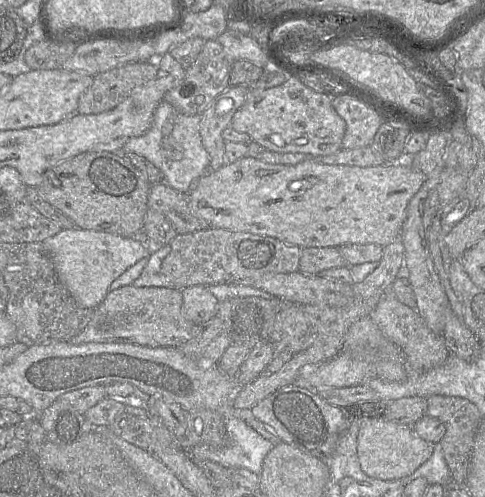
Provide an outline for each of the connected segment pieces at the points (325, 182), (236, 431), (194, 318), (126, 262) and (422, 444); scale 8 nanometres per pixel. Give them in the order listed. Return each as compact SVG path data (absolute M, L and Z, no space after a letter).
M246 156L226 163L216 171L208 171L195 182L188 194L192 214L205 221L209 228L269 236L301 249L346 244L376 244L384 248L400 239L408 204L424 182L422 172L398 163L356 167L305 160L295 165L282 165Z
M230 416L226 422L228 444L213 447L199 444L189 455L196 461L209 460L223 467L242 467L260 473L263 460L274 446L244 420Z
M203 285L184 288L182 296L182 313L184 317L198 325L203 325L212 319L220 305L216 296Z
M73 228L61 230L42 242L60 283L68 290L77 305L96 308L110 292L111 283L128 268L150 254L147 246L133 237Z
M383 417L360 418L357 454L363 472L375 479L392 481L410 477L432 455L434 445L418 437L413 427Z

